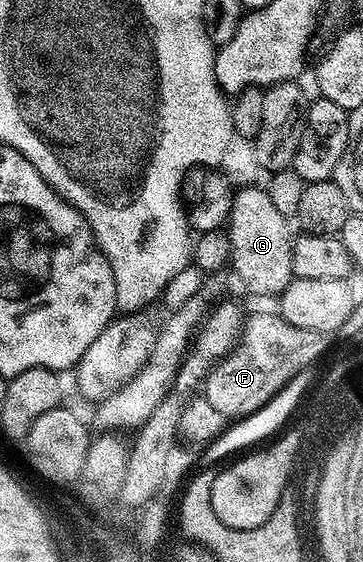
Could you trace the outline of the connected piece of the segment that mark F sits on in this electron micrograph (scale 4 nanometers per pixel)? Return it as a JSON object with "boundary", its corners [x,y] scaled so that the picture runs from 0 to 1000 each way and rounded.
{"boundary":[[[747,555],[683,560],[653,610],[565,673],[570,714],[628,749],[658,749],[730,722],[777,690],[804,681],[799,676],[810,669],[829,667],[901,626],[904,593],[796,580],[777,562]]]}

